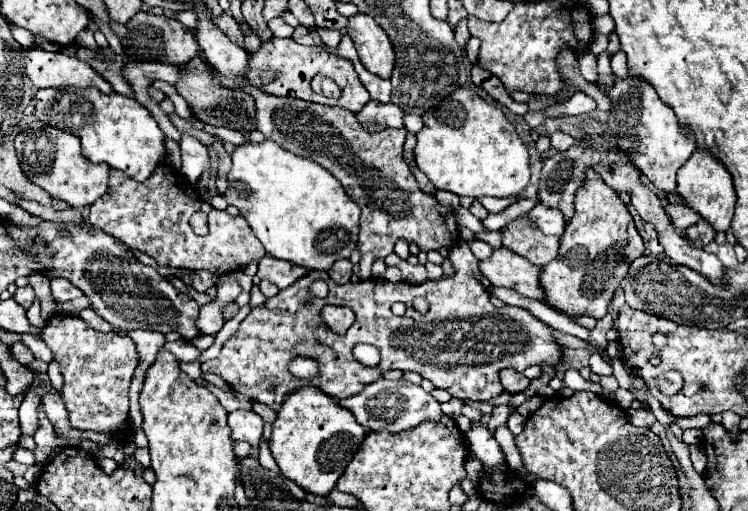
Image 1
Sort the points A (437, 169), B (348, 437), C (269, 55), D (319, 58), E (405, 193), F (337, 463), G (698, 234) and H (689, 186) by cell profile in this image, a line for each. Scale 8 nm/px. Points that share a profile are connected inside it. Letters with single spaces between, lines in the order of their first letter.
A
B F
C D
E
G
H

